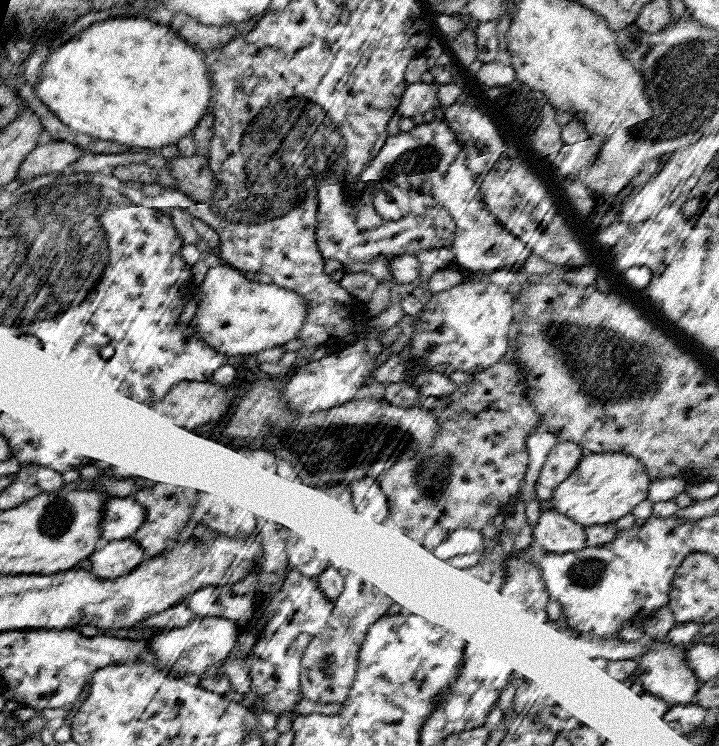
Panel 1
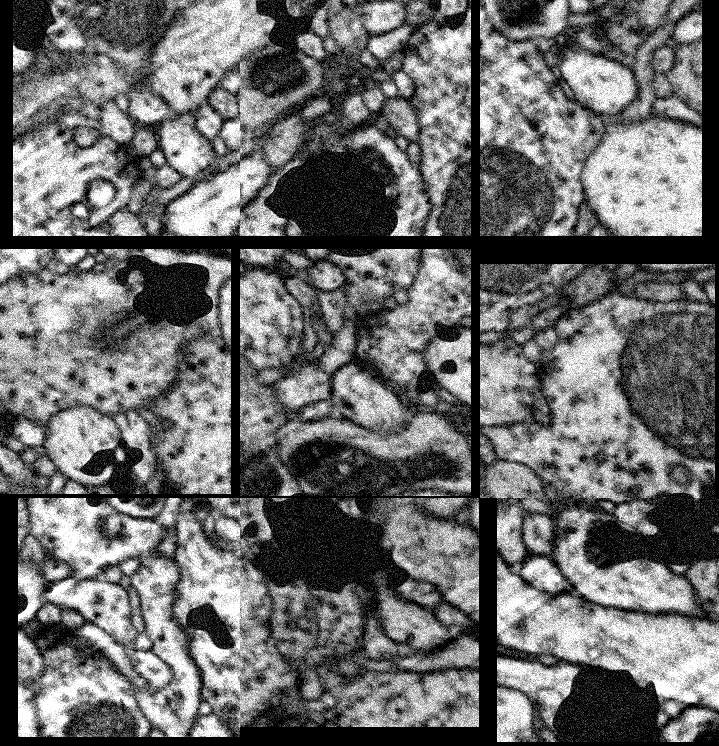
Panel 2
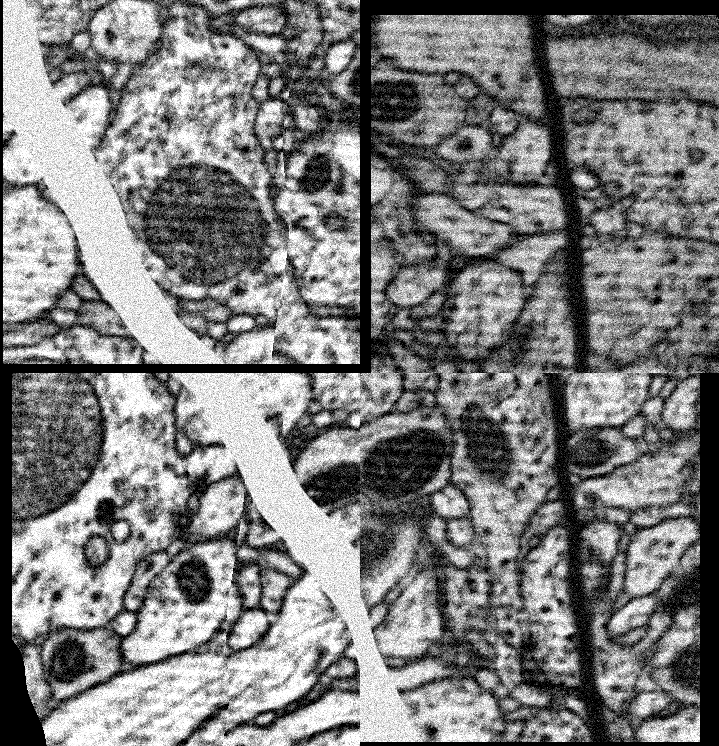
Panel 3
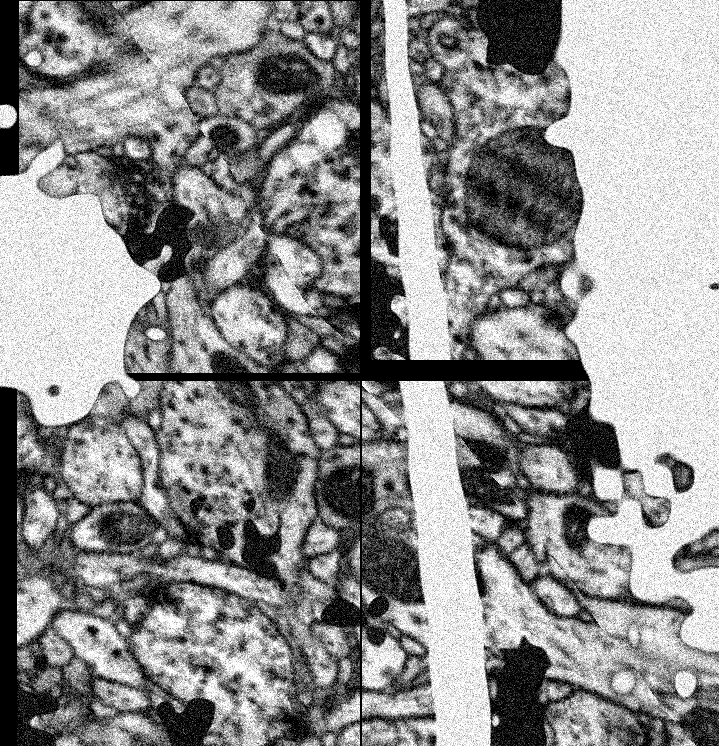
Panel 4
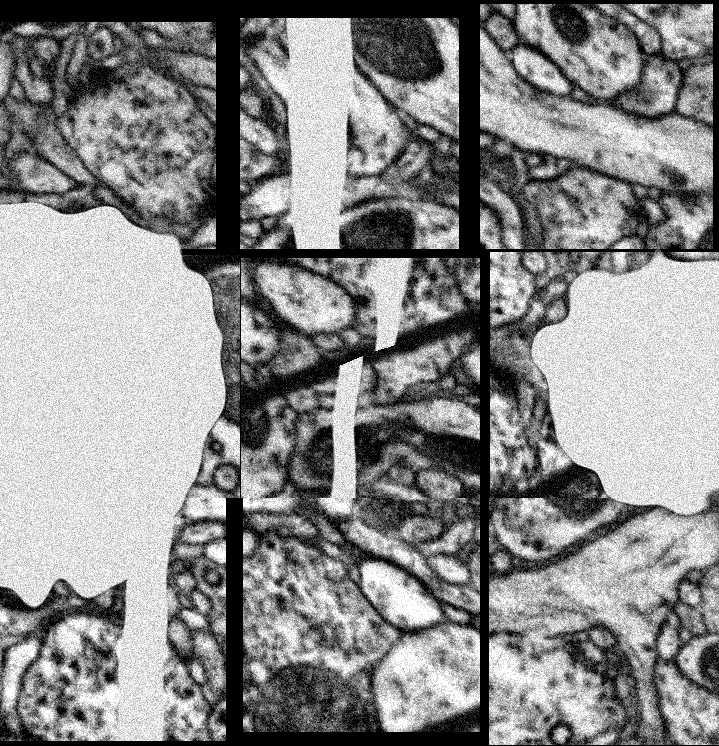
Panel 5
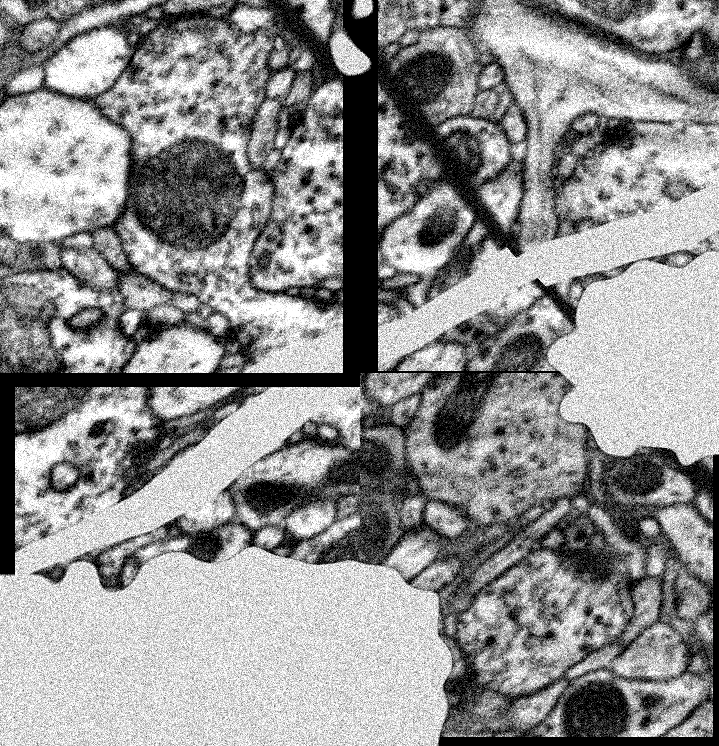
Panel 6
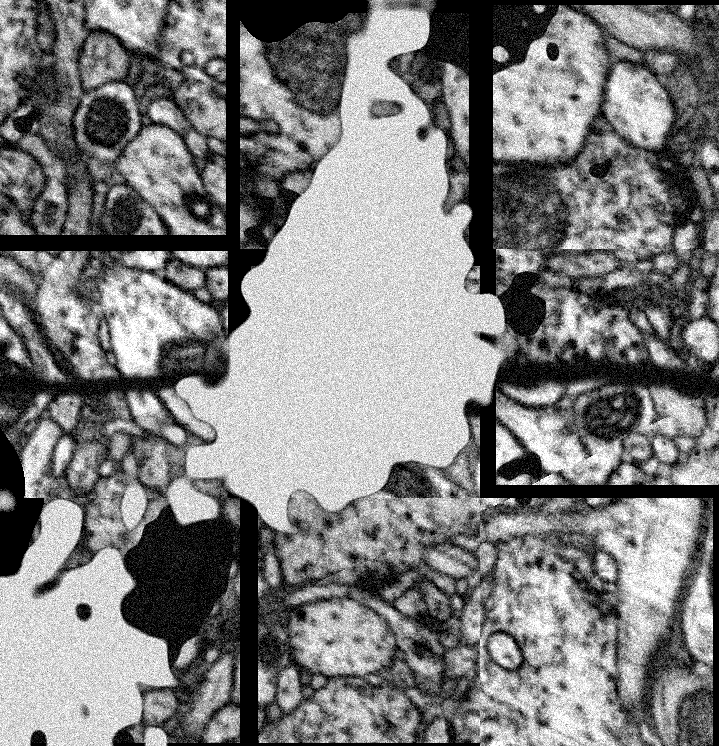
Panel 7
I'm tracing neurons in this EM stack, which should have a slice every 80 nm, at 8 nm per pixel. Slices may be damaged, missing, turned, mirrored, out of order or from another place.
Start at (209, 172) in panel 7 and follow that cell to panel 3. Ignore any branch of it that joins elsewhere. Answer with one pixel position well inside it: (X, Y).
(222, 506)

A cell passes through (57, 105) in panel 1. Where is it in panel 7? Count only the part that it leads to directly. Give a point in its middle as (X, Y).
(535, 74)

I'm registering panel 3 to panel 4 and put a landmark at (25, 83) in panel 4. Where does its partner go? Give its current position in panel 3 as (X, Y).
(616, 20)

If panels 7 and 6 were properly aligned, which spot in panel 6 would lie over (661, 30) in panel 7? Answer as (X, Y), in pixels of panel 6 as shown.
(22, 30)

